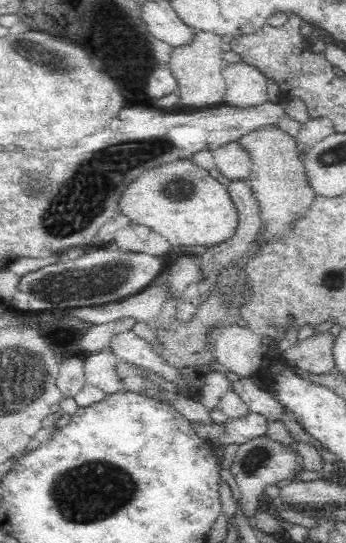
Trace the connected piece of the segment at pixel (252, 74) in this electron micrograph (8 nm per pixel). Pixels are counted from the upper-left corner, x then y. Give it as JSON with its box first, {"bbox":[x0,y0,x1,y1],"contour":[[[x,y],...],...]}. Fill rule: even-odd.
{"bbox":[224,62,268,106],"contour":[[[228,62],[224,66],[226,100],[232,106],[252,106],[268,101],[267,76],[244,62]]]}

